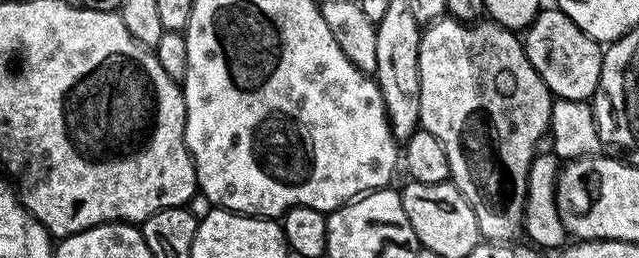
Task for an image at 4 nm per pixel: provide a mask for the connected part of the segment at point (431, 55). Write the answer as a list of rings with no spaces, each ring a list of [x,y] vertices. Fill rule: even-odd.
[[[442,18],[434,20],[421,33],[419,42],[419,121],[420,127],[426,128],[435,138],[443,142],[443,150],[447,150],[447,162],[449,163],[449,175],[451,182],[467,198],[471,210],[475,210],[477,225],[482,237],[489,242],[513,242],[522,235],[525,223],[525,195],[527,194],[527,178],[529,167],[534,158],[533,147],[538,141],[539,135],[549,131],[549,119],[553,109],[554,95],[549,87],[539,78],[535,66],[525,53],[525,45],[522,37],[514,29],[504,28],[501,24],[494,24],[488,18],[482,18],[476,22]]]

